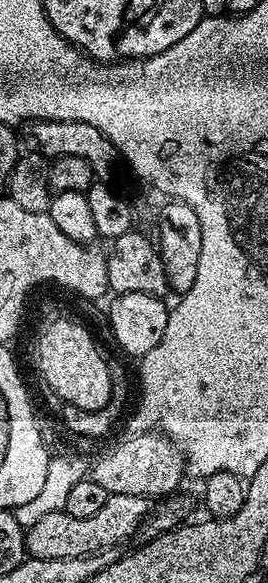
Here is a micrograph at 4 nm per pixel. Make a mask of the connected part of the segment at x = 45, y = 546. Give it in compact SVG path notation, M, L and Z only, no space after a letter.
M110 495L105 504L105 508L101 508L101 512L97 512L97 516L88 516L85 520L77 520L77 516L69 516L63 510L50 512L47 516L41 517L37 524L33 524L25 530L25 550L32 558L44 558L45 560L65 560L67 557L85 557L87 554L97 554L100 552L110 551L110 546L115 546L118 542L123 542L126 538L131 538L144 525L145 519L148 517L149 508L148 499L141 496L117 496Z

